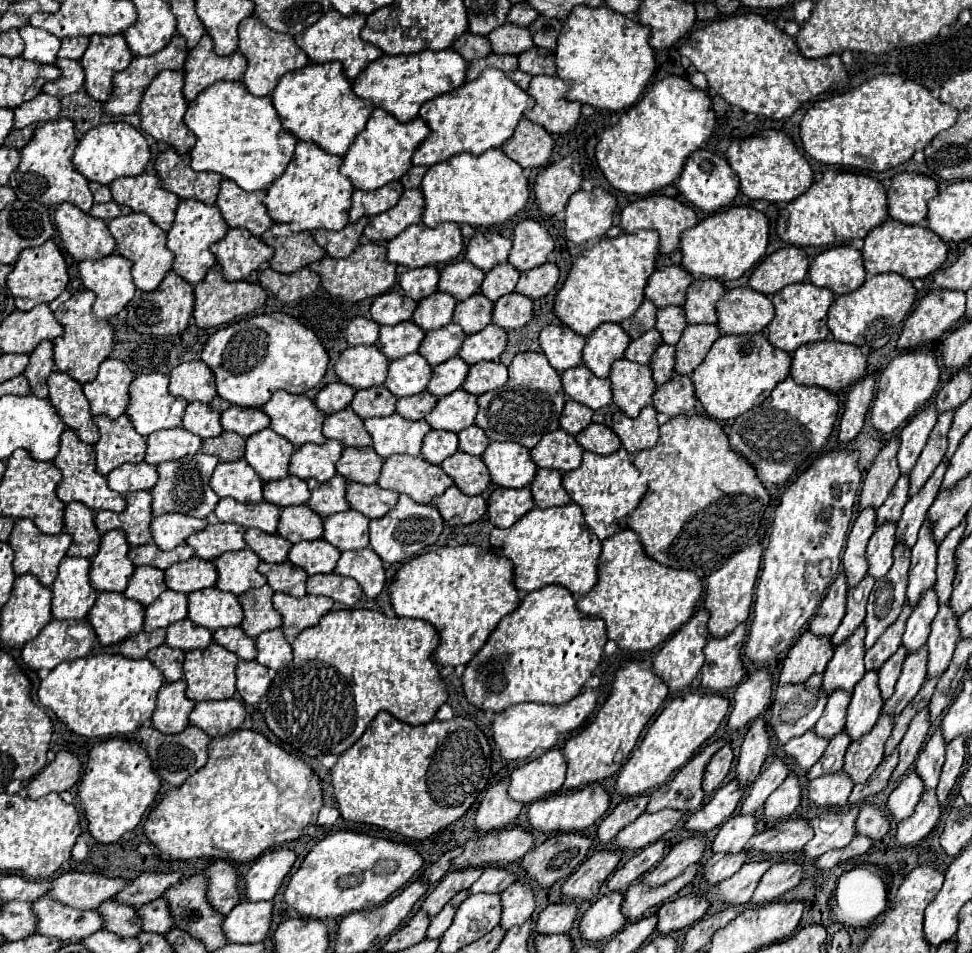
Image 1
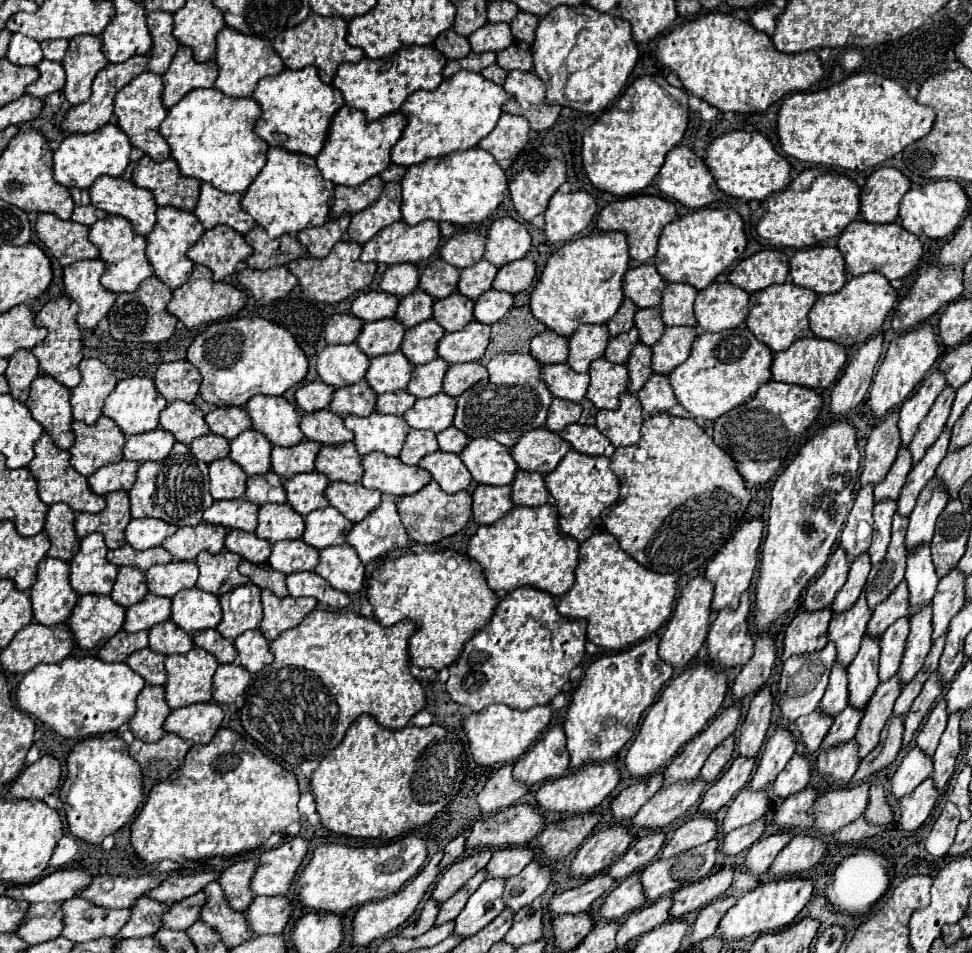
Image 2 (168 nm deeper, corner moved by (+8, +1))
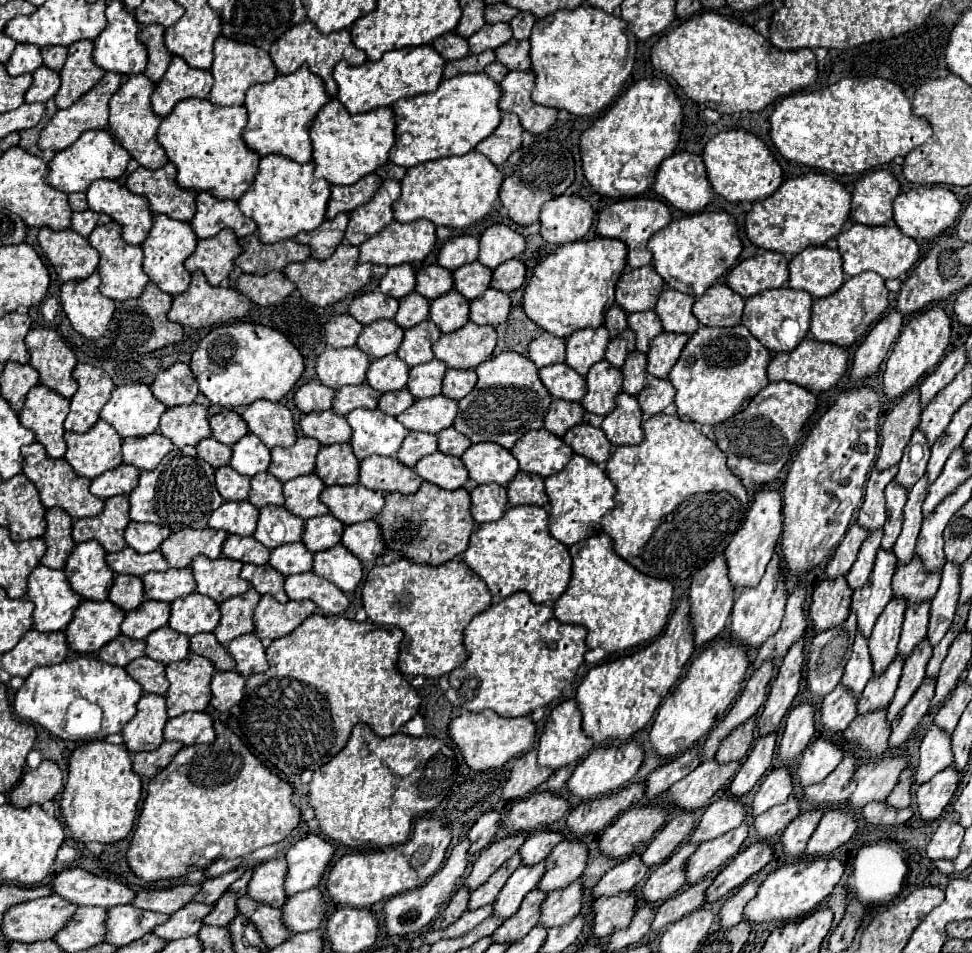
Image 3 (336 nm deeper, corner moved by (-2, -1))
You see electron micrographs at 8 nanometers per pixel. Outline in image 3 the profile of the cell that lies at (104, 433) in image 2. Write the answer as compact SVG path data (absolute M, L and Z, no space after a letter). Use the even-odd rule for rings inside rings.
M99 420L97 426L85 434L65 432L65 440L65 460L79 476L93 480L99 474L123 464L121 438L117 436L115 428L105 420Z

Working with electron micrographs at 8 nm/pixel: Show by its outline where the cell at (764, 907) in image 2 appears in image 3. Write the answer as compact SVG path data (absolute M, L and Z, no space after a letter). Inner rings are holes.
M817 858L811 862L793 862L777 868L759 886L757 896L745 906L743 920L751 926L763 922L791 922L805 918L823 898L827 898L843 874L843 866L835 858Z

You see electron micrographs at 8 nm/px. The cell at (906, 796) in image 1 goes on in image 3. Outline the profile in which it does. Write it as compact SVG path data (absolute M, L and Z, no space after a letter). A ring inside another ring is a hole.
M931 726L919 748L919 766L915 770L915 784L931 780L937 772L953 764L951 736L937 726Z

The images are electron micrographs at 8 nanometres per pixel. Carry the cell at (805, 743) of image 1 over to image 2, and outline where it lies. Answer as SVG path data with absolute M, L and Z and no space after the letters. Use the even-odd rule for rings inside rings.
M819 708L813 714L805 714L805 716L795 720L797 730L801 732L801 740L803 740L803 744L805 744L809 754L819 750L819 746L821 746L825 734L829 732L833 720L835 720L833 716L823 714Z

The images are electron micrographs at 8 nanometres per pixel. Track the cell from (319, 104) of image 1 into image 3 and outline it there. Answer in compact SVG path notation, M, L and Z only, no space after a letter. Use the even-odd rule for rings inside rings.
M299 68L293 74L279 74L273 82L251 86L245 98L245 108L249 112L247 128L243 130L243 138L249 148L257 150L261 156L267 154L283 154L295 162L311 162L311 124L315 122L315 114L323 104L327 104L331 96L325 92L325 84L319 76L309 72L307 68Z

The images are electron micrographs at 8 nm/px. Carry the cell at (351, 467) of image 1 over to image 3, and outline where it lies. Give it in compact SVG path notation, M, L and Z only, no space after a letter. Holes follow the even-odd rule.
M351 444L323 446L317 454L315 474L327 486L346 486L359 480L359 460L353 454Z

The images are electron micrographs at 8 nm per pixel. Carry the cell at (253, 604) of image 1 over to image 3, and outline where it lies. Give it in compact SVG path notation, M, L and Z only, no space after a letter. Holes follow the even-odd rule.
M249 588L241 596L233 596L219 604L221 622L215 628L215 636L223 646L229 646L237 636L253 632L253 612L261 600L255 588Z

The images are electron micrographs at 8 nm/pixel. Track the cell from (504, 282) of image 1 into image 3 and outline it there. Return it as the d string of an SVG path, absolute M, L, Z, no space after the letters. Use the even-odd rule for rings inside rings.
M465 264L453 272L455 290L461 292L467 300L479 298L491 286L493 272L483 264Z

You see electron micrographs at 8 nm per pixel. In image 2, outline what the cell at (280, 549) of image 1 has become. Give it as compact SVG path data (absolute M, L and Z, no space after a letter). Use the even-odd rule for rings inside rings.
M229 530L229 534L225 536L225 548L253 564L267 562L271 554L271 544L267 540L261 540L255 534L241 532L241 530Z

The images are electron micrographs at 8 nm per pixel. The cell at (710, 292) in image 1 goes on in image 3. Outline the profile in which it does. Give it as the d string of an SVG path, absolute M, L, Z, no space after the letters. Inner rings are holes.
M665 288L663 294L659 296L659 302L655 306L655 312L659 314L661 322L663 322L663 330L665 332L681 332L681 334L695 334L699 330L699 320L693 316L691 308L693 308L693 302L695 298L689 296L689 294L683 294L683 292L677 292L677 290L671 290L671 288Z

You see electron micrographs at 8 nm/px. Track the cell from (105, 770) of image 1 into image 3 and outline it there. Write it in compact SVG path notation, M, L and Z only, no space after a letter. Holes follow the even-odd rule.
M95 740L75 748L69 760L69 776L61 796L61 814L73 840L83 844L113 844L123 840L135 824L141 790L141 778L131 768L131 756L125 744Z

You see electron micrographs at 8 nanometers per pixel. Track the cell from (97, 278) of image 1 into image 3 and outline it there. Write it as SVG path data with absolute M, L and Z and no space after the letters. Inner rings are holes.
M97 272L85 280L65 282L61 286L61 304L71 326L89 340L105 334L115 312L115 302L99 292Z

